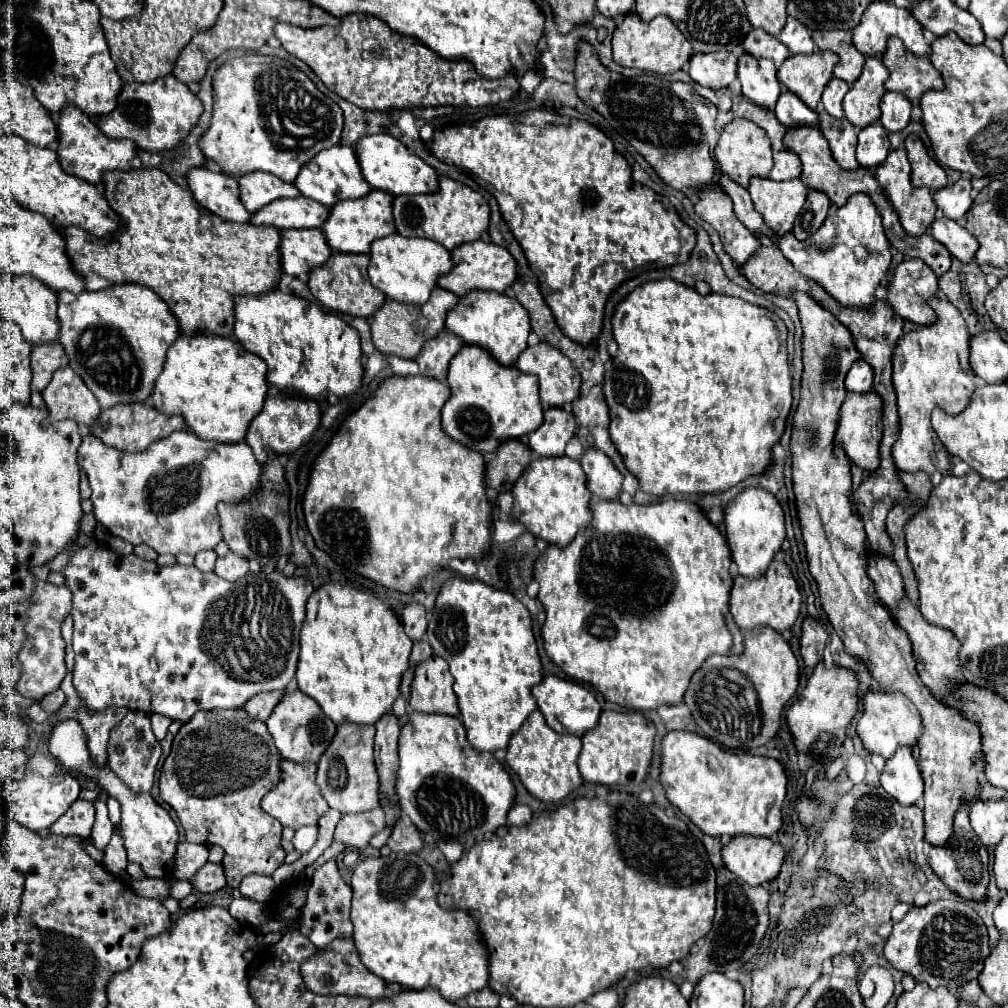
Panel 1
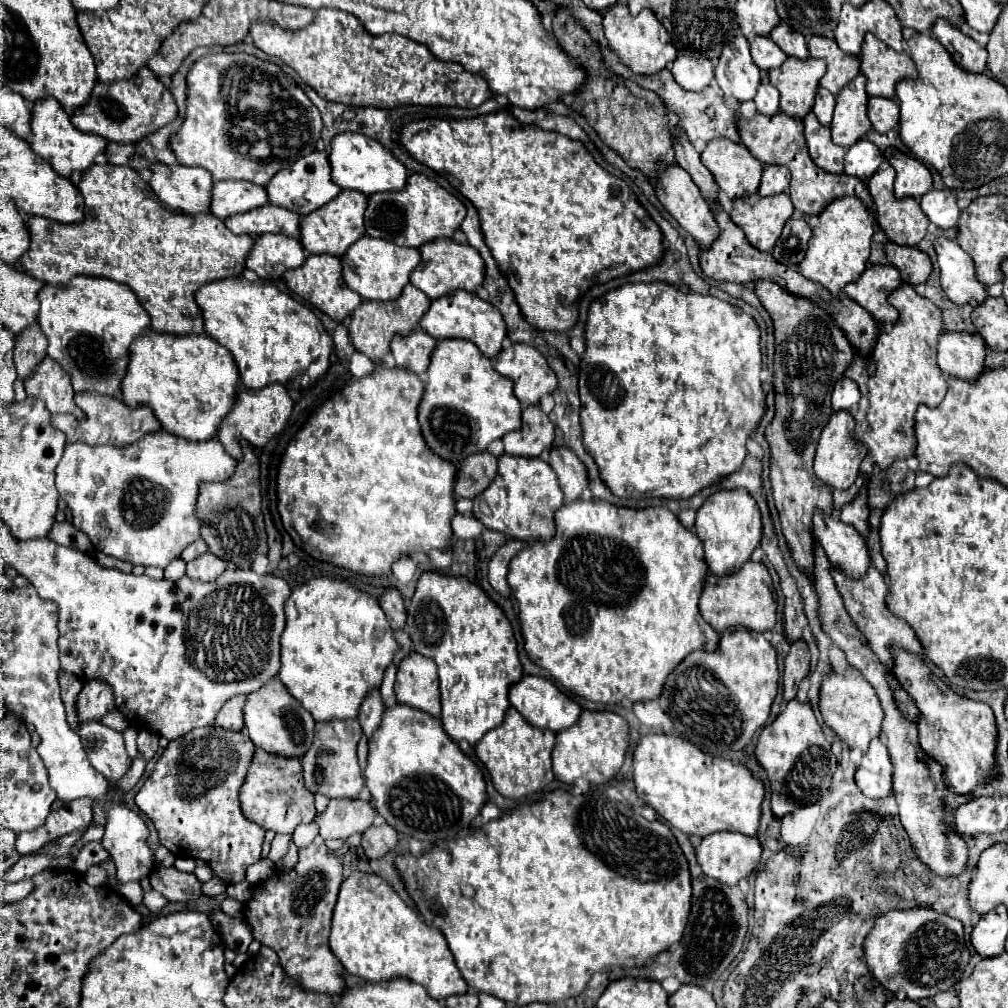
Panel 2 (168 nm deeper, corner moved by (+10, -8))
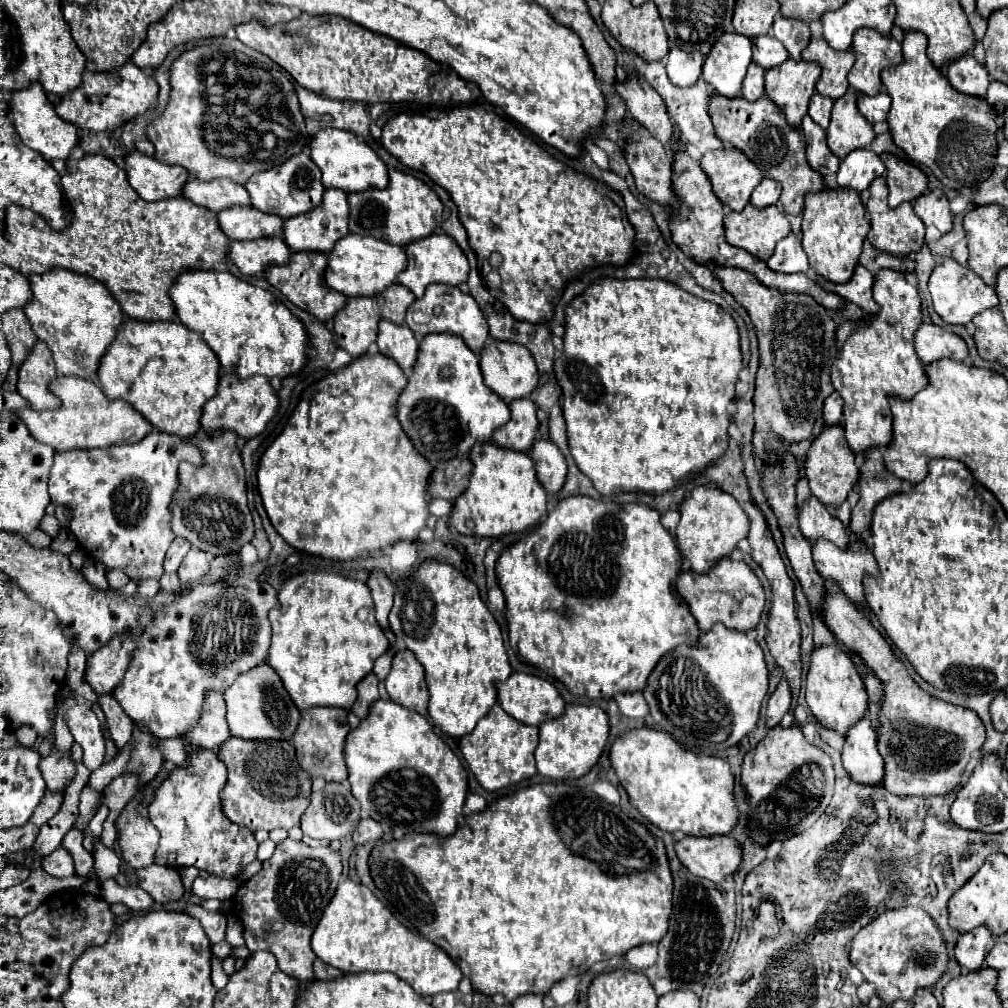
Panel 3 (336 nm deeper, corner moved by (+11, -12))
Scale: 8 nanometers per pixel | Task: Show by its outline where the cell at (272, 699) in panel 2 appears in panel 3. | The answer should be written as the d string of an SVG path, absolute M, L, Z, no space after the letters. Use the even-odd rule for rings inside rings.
M262 664L254 670L248 670L238 676L238 680L224 692L228 706L228 726L232 736L240 736L246 740L286 740L290 742L298 730L300 710L294 706L288 696L280 676L272 666Z

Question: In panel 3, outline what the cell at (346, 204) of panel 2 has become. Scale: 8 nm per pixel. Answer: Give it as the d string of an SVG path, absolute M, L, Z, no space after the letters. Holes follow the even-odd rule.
M328 188L324 192L324 200L318 208L300 214L296 218L284 220L284 242L294 250L294 252L324 252L330 254L334 250L334 244L344 238L348 230L348 220L350 220L350 206L346 204L346 192Z

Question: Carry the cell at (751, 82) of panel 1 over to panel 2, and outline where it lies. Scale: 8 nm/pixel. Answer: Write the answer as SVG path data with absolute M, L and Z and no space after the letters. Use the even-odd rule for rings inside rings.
M735 36L721 52L715 66L715 82L723 94L733 96L739 102L753 100L755 86L759 86L759 68L751 60L749 40L745 36Z

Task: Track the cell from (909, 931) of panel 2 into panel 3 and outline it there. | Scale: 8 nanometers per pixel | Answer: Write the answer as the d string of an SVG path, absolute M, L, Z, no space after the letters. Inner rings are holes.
M906 906L888 910L864 926L852 940L850 962L876 986L876 992L892 1004L898 998L912 1000L920 988L932 990L932 986L946 974L950 956L948 944L934 920L924 910Z

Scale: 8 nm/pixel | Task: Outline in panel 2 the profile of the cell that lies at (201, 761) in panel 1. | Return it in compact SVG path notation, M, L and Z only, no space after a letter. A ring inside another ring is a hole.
M203 726L199 730L191 730L183 738L169 742L161 758L157 760L155 772L145 780L141 790L135 796L137 808L153 822L159 832L161 844L177 854L177 858L201 858L209 864L213 874L221 878L225 884L237 884L245 880L247 866L261 860L261 844L265 838L265 830L255 826L255 822L247 822L239 810L239 786L243 786L243 778L247 776L247 766L251 762L255 746L247 732L227 732L217 726Z

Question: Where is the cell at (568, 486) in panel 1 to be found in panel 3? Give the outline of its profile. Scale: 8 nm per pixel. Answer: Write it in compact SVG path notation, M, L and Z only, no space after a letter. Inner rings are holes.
M486 442L472 448L474 472L470 476L468 490L456 498L450 526L462 534L498 538L512 532L528 532L538 528L540 520L548 514L546 490L538 484L534 462L524 452L500 448Z

